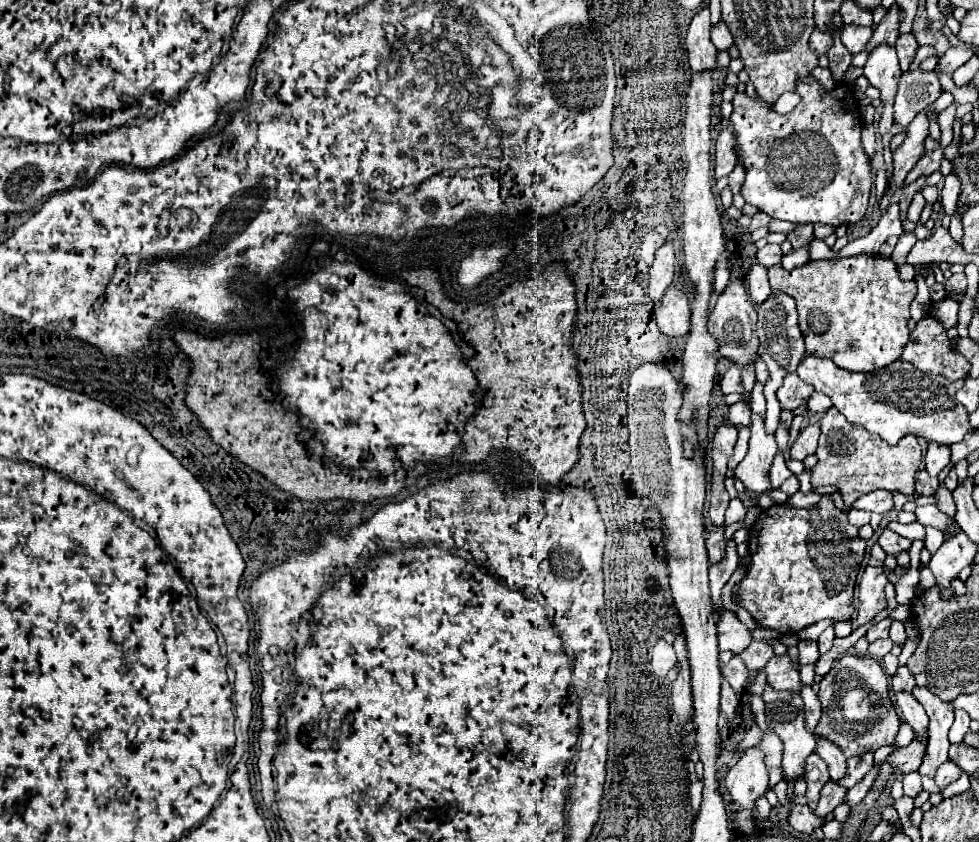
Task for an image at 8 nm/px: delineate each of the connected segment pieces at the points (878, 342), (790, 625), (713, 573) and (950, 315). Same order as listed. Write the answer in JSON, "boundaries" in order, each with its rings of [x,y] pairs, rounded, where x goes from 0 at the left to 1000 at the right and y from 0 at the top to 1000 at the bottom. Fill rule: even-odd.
{"boundaries":[[[[875,302],[857,309],[828,309],[812,321],[800,321],[794,314],[785,318],[783,328],[788,347],[802,347],[812,354],[824,420],[849,425],[867,442],[892,442],[920,423],[928,404],[928,363],[937,340],[918,330],[910,306]]],[[[849,589],[847,606],[822,606],[806,599],[790,599],[785,606],[777,606],[771,622],[765,627],[763,646],[767,656],[767,675],[755,691],[755,717],[773,736],[773,741],[792,746],[798,753],[814,753],[841,734],[871,734],[871,698],[886,646],[877,639],[877,627],[867,622],[865,610],[853,601]]],[[[745,641],[743,644],[743,660],[734,667],[734,670],[728,670],[724,675],[724,689],[726,689],[726,713],[728,713],[728,720],[730,724],[739,724],[739,696],[745,691],[747,682],[751,679],[753,670],[755,670],[755,660],[753,660],[753,653],[751,653],[751,644]]],[[[963,354],[959,359],[953,359],[951,366],[951,375],[959,380],[965,387],[965,392],[978,387],[978,371],[980,371],[980,361],[973,354]]]]}

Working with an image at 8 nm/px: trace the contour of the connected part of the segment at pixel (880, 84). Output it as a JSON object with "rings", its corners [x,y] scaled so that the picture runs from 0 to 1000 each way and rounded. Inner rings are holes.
{"rings":[[[898,55],[888,64],[884,76],[884,93],[900,109],[902,135],[898,143],[898,159],[906,159],[912,148],[912,121],[920,93],[920,81],[916,71],[916,62],[910,55]]]}

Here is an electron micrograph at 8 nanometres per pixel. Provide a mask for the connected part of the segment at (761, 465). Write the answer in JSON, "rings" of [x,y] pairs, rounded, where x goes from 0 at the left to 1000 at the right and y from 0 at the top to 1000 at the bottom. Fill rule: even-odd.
{"rings":[[[767,492],[767,520],[763,542],[749,556],[749,565],[759,570],[759,577],[767,584],[783,584],[788,580],[785,556],[790,551],[790,542],[794,537],[792,515],[783,515],[779,506],[779,496],[775,492]]]}

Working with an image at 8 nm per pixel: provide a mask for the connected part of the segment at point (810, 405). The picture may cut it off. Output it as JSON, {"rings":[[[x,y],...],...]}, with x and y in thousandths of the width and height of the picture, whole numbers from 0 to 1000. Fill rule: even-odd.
{"rings":[[[830,466],[830,470],[824,477],[824,487],[830,492],[843,492],[849,485],[849,475],[837,466]]]}

